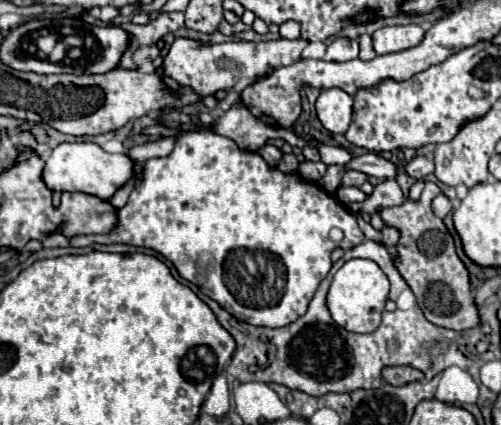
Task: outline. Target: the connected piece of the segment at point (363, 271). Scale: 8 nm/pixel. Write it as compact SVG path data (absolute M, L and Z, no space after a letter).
M357 258L357 260L345 262L333 276L333 282L327 294L327 308L333 316L333 322L339 328L345 328L357 334L369 334L369 332L375 332L381 324L381 314L387 302L387 294L389 294L389 280L381 272L381 268L371 260Z

